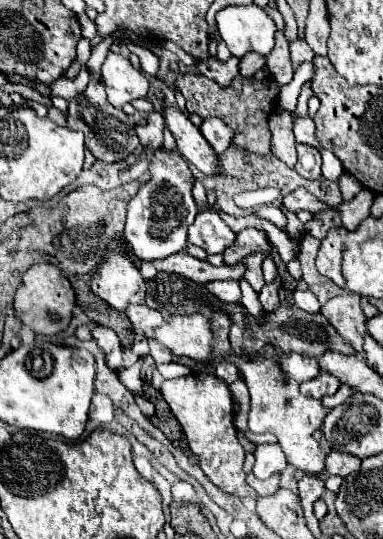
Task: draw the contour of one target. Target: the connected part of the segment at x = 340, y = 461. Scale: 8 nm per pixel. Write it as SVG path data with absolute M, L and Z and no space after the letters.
M330 451L326 457L326 475L340 475L346 477L352 471L360 469L360 459L354 455L346 455L346 453L338 453L338 451Z

